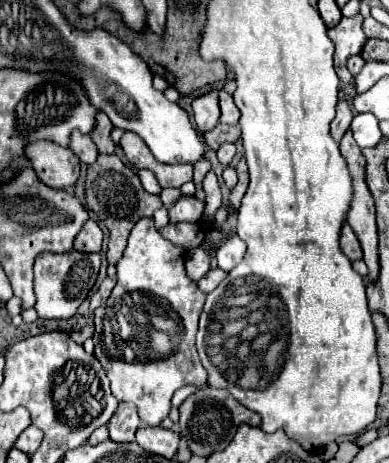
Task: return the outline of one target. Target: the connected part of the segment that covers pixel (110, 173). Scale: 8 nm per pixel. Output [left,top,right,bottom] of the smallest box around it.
[85,155,163,265]

